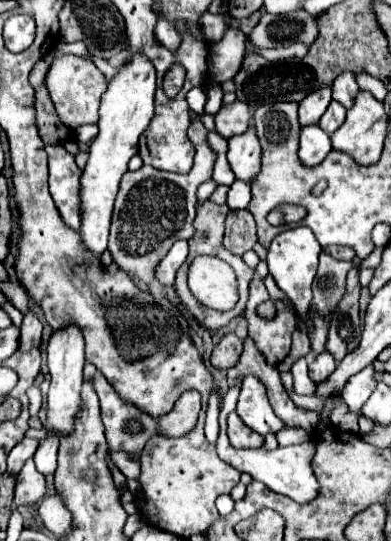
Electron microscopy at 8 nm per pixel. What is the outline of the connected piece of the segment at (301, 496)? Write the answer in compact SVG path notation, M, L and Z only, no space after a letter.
M240 379L234 383L234 387L228 389L228 393L224 395L222 407L219 414L219 433L218 441L216 441L216 453L222 461L226 461L228 465L236 467L240 473L248 473L252 479L262 481L268 489L286 495L290 499L294 499L296 503L308 503L318 495L318 483L316 477L312 473L310 461L314 455L314 443L306 441L300 445L290 445L290 447L278 447L274 451L268 449L236 449L230 445L227 436L227 416L230 411L236 409L236 401L238 401L238 391L240 391Z

